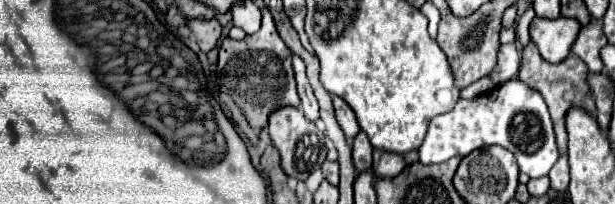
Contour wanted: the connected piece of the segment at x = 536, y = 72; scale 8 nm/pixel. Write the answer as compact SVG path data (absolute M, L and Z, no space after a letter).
M529 42L523 48L523 60L521 60L521 68L519 68L519 80L525 82L529 88L537 90L543 96L543 100L549 106L549 112L551 112L551 120L553 120L553 126L555 126L559 152L565 154L567 152L567 132L565 132L565 114L567 114L567 110L571 106L581 106L589 114L595 114L595 100L593 100L591 88L587 84L587 66L585 66L585 62L579 60L579 58L575 58L575 54L571 54L561 64L549 64L547 60L541 58L537 46L533 42Z

